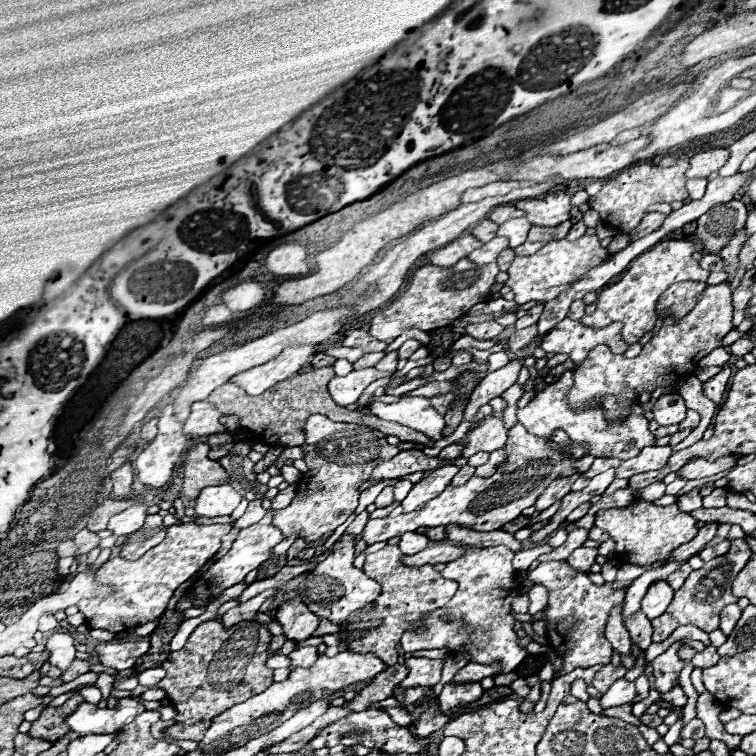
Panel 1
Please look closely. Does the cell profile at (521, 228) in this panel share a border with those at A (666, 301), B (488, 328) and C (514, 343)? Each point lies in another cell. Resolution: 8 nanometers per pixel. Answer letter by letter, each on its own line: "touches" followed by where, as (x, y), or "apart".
A: apart
B: apart
C: apart

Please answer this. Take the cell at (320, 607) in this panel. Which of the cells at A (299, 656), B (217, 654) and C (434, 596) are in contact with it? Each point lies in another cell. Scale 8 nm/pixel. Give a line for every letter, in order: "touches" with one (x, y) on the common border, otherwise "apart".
A: apart
B: apart
C: touches (371, 601)

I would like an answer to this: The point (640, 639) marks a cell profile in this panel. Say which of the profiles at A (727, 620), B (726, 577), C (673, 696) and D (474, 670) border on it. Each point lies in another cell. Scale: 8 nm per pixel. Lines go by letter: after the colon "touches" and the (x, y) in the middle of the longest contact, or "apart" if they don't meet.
A: apart
B: touches (652, 630)
C: apart
D: apart

